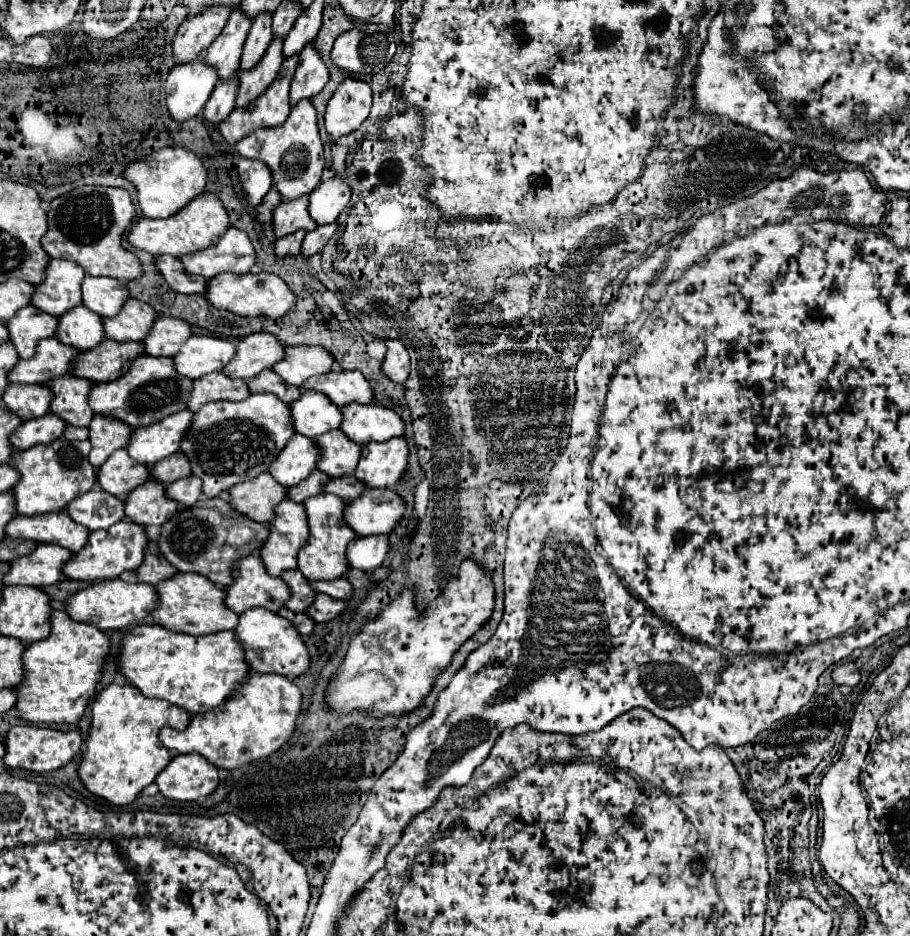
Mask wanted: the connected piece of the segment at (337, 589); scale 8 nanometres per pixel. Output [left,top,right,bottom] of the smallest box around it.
[309,578,353,600]

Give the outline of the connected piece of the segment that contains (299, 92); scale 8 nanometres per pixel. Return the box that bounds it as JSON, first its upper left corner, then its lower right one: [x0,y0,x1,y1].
[289,46,329,106]

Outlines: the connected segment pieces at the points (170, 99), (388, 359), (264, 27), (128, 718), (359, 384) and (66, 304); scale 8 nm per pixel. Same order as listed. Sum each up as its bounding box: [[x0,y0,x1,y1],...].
[[165,60,215,122],[381,340,409,384],[241,14,271,70],[79,684,189,806],[301,370,373,406],[31,260,83,316]]

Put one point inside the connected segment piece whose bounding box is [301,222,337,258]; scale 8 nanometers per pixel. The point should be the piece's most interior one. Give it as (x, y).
(314, 242)

